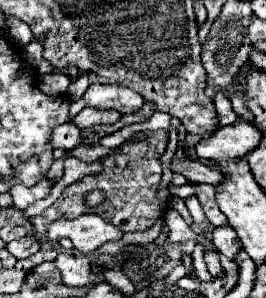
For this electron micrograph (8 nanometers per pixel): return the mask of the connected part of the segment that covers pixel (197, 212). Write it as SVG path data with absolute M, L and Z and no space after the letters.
M190 196L190 198L186 198L184 202L186 202L186 206L188 206L188 210L190 210L190 216L194 218L194 222L204 222L204 220L206 220L206 216L204 216L204 212L202 212L202 206L200 206L200 202L198 202L196 196Z

